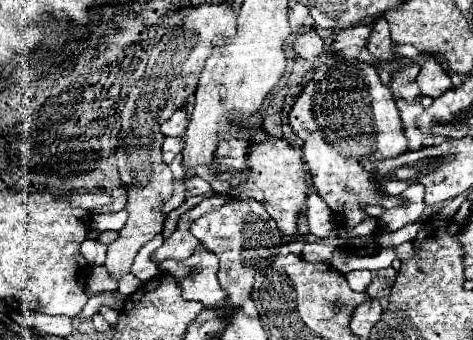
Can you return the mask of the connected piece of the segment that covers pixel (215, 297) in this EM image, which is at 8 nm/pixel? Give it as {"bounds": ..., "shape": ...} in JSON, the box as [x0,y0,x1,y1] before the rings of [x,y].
{"bounds":[159,245,229,307],"shape":[[[197,245],[193,257],[185,261],[167,259],[159,269],[163,273],[171,273],[183,291],[183,299],[201,301],[205,307],[221,307],[229,297],[217,281],[219,259],[203,245]]]}

